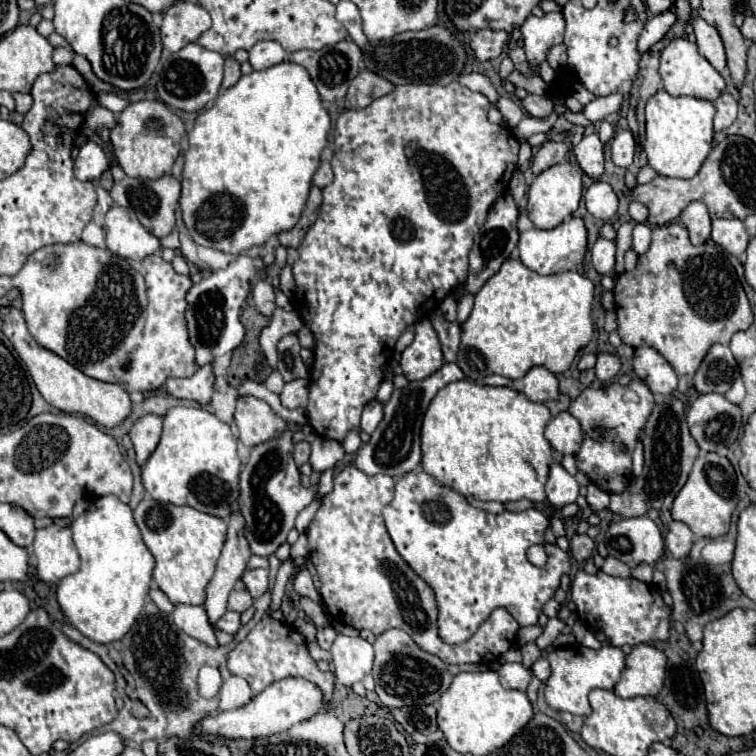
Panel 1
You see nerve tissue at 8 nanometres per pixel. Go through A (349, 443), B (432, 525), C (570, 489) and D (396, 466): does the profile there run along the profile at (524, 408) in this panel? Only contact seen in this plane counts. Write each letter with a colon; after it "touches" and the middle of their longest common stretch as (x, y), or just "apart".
A: apart
B: touches (441, 483)
C: touches (547, 479)
D: touches (425, 412)

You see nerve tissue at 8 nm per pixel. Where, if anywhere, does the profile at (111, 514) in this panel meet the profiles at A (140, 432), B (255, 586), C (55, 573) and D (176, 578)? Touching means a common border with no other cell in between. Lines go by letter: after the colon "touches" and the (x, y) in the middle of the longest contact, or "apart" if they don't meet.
A: apart
B: apart
C: touches (78, 555)
D: touches (144, 543)

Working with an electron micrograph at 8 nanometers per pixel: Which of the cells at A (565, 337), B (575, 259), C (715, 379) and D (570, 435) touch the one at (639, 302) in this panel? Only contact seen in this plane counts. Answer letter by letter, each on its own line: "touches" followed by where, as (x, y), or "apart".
A: apart
B: apart
C: touches (703, 359)
D: apart

